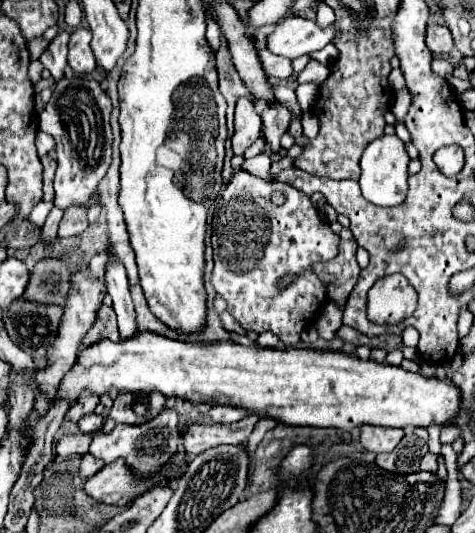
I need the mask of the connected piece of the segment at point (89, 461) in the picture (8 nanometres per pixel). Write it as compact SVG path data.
M85 454L81 460L81 468L79 468L79 476L81 478L91 478L93 474L97 474L103 468L103 462L99 462L97 458L93 458L91 454Z

